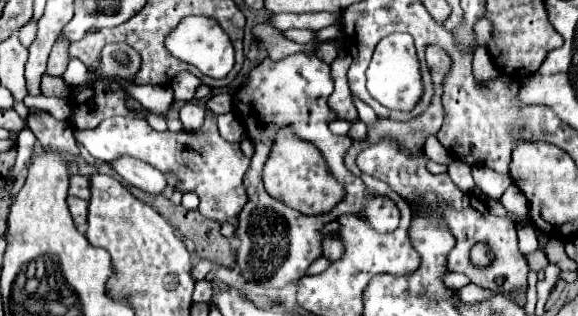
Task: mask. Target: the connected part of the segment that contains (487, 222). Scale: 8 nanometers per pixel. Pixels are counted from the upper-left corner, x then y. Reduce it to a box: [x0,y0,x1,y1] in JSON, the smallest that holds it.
[357,138,527,290]

